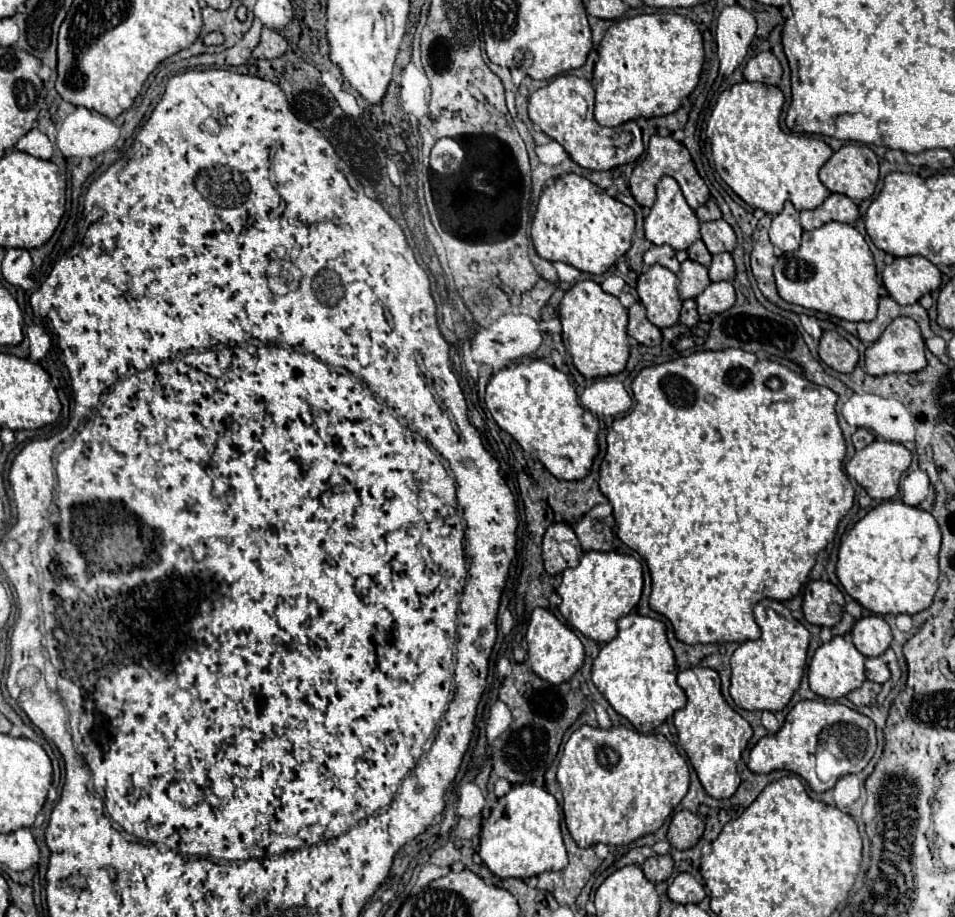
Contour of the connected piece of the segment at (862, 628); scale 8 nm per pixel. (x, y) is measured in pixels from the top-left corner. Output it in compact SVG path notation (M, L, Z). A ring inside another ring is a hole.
M864 616L856 620L852 628L852 642L864 656L882 656L892 642L890 626L884 622L882 616Z

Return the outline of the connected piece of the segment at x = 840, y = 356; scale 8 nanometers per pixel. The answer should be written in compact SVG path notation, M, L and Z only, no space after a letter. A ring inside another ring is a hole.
M834 330L824 332L824 336L820 338L818 354L826 366L830 366L832 370L842 372L842 374L850 374L858 362L856 348Z

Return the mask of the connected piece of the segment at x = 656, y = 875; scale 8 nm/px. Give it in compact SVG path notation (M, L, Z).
M668 854L666 856L652 856L642 864L642 872L652 884L664 882L672 874L672 868L674 868L674 864Z

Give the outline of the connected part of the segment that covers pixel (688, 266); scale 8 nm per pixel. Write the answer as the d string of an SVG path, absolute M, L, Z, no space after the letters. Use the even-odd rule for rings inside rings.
M686 260L682 262L680 266L680 286L678 286L678 292L682 296L682 300L688 300L688 298L696 298L698 294L702 294L706 290L706 286L710 284L710 278L708 278L708 270L694 262L694 260Z

